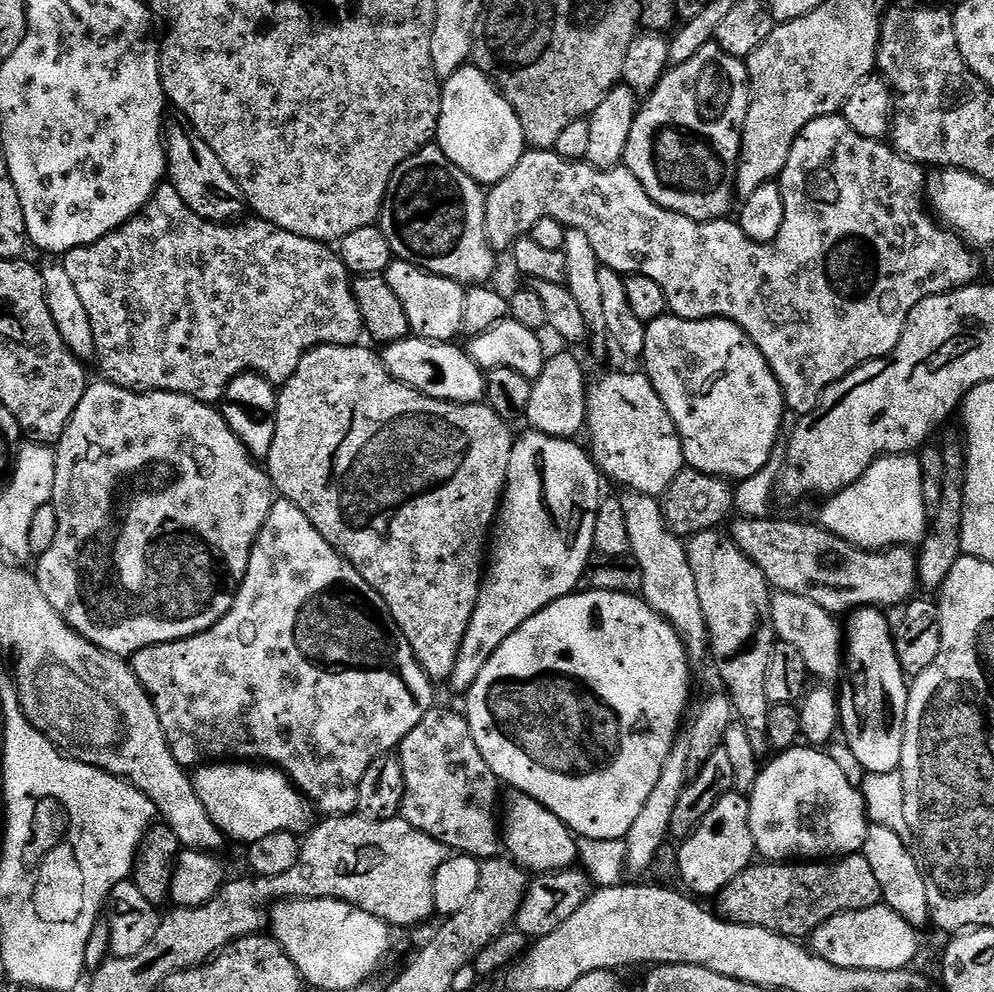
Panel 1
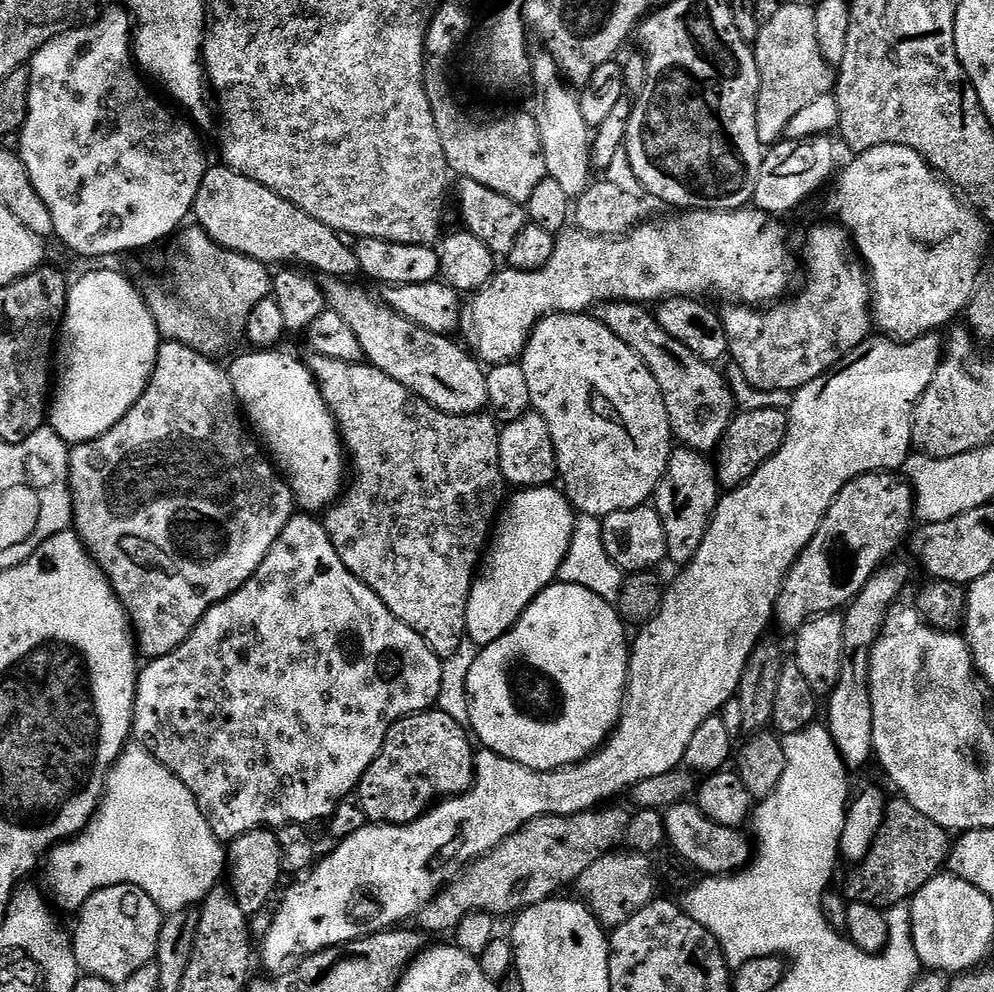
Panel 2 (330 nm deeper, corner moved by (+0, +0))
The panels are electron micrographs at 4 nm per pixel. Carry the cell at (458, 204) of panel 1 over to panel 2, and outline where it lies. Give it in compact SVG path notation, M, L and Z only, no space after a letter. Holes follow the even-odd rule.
M559 312L556 316L546 316L536 323L536 327L528 336L528 345L524 348L524 355L519 357L518 363L526 374L527 384L530 385L531 411L543 418L550 432L550 438L556 451L558 480L562 485L564 495L571 500L573 509L585 516L603 518L618 510L645 507L653 499L658 482L668 465L668 459L672 457L674 437L666 414L664 399L658 390L658 382L654 378L654 374L650 374L650 370L644 365L644 359L633 348L626 346L626 342L622 342L622 338L618 338L613 332L606 330L606 326L602 326L602 322L598 322L595 315Z

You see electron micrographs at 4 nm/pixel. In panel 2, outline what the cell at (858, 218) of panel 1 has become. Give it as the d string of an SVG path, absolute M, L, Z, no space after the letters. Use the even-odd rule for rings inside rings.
M820 224L809 230L804 240L804 264L802 260L804 289L793 300L776 302L763 310L756 306L728 306L722 312L728 356L740 367L737 368L739 375L744 376L758 390L795 393L796 389L814 382L814 378L828 375L828 371L839 360L846 358L848 352L854 351L862 341L869 339L874 326L870 311L870 277L852 243L852 237L843 228L832 224Z

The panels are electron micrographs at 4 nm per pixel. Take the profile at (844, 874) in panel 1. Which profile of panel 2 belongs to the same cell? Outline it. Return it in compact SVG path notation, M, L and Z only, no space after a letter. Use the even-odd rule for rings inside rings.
M895 799L888 800L888 809L884 811L884 821L870 854L866 854L863 862L853 871L856 873L849 878L848 885L842 888L843 895L849 901L869 904L881 910L903 905L911 901L916 892L926 886L926 882L941 875L948 863L948 829L918 814L908 800Z

